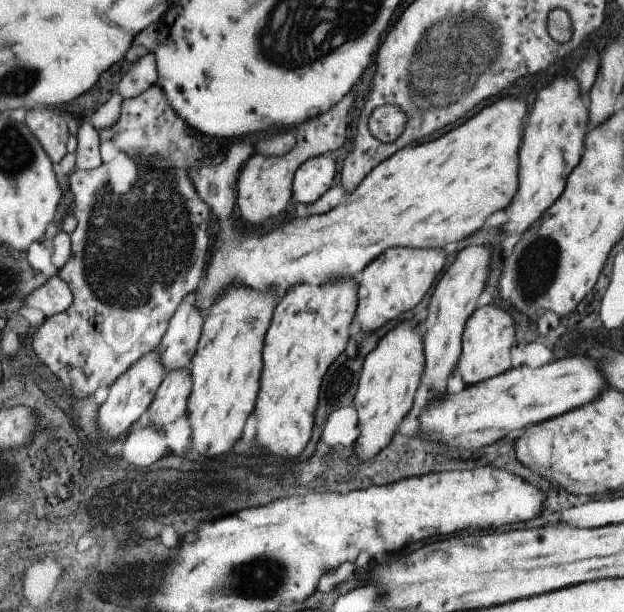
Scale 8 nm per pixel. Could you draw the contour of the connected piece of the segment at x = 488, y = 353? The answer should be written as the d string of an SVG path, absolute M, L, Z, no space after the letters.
M492 303L475 309L465 321L460 344L459 362L455 364L465 384L477 384L489 376L501 374L510 366L510 348L516 341L513 339L516 322L507 311Z

